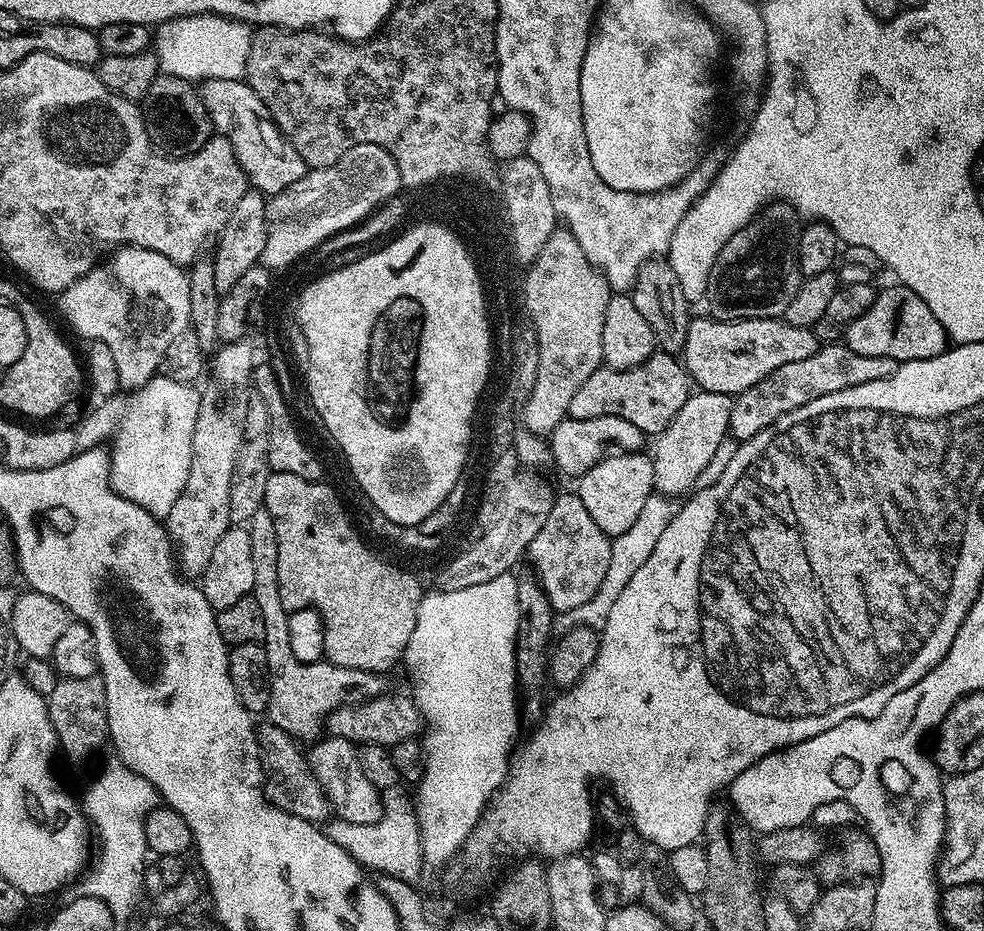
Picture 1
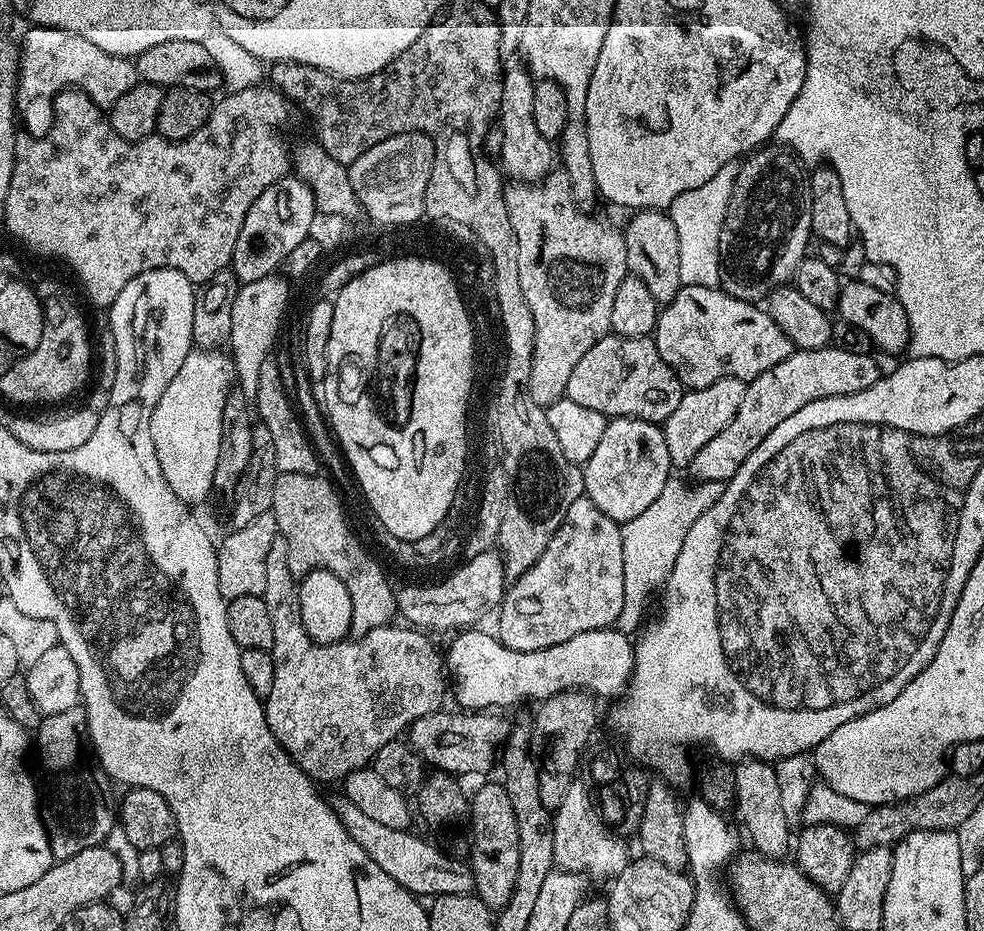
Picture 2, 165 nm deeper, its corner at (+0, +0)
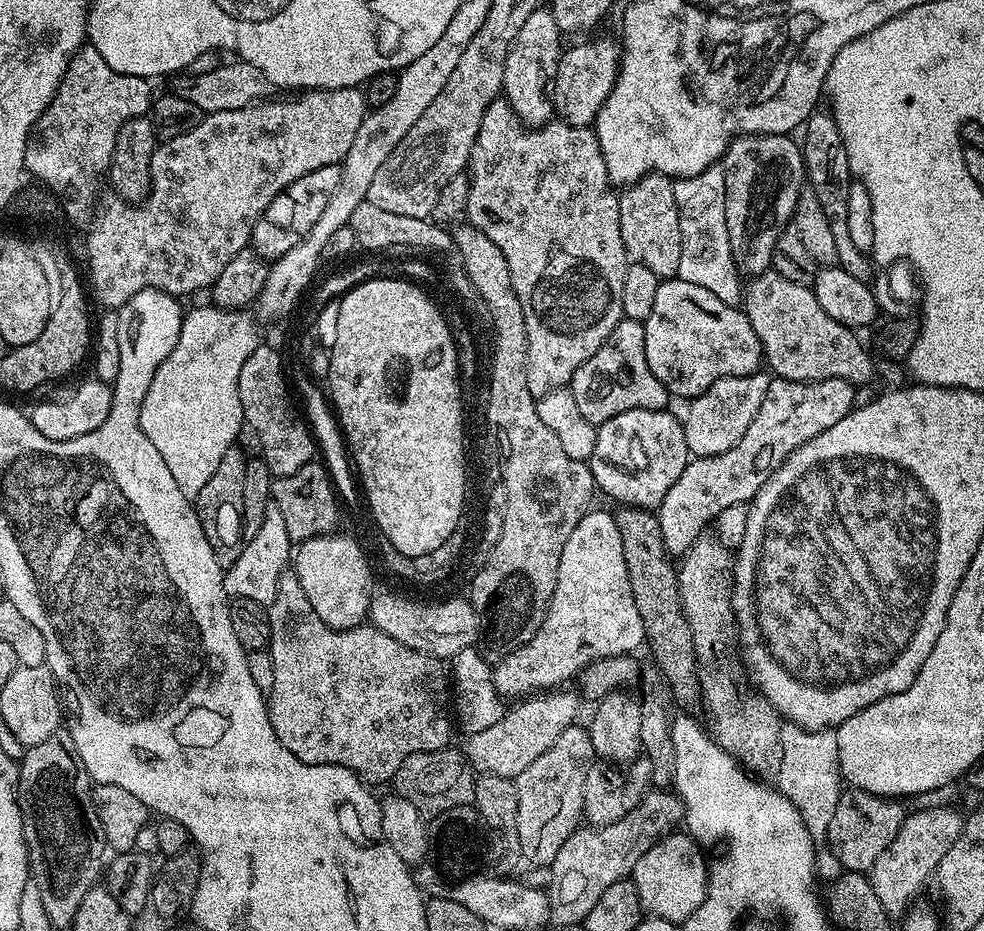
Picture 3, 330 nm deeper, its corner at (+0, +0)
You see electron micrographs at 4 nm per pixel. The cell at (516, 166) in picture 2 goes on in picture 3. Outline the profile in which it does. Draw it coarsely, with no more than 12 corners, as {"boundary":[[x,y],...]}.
{"boundary":[[534,10],[506,54],[502,96],[525,128],[553,119],[562,33]]}

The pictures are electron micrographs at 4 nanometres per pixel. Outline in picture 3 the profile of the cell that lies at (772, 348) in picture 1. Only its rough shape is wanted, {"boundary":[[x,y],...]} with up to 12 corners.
{"boundary":[[661,279],[646,362],[673,397],[761,371],[746,314]]}

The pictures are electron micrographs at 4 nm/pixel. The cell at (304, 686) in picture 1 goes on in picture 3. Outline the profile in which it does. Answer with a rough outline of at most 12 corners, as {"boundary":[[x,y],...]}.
{"boundary":[[267,605],[274,734],[387,785],[449,747],[441,657]]}

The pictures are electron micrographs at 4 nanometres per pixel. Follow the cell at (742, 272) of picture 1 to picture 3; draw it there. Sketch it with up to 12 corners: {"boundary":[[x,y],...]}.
{"boundary":[[791,135],[724,151],[726,230],[741,277],[771,269],[805,191]]}

